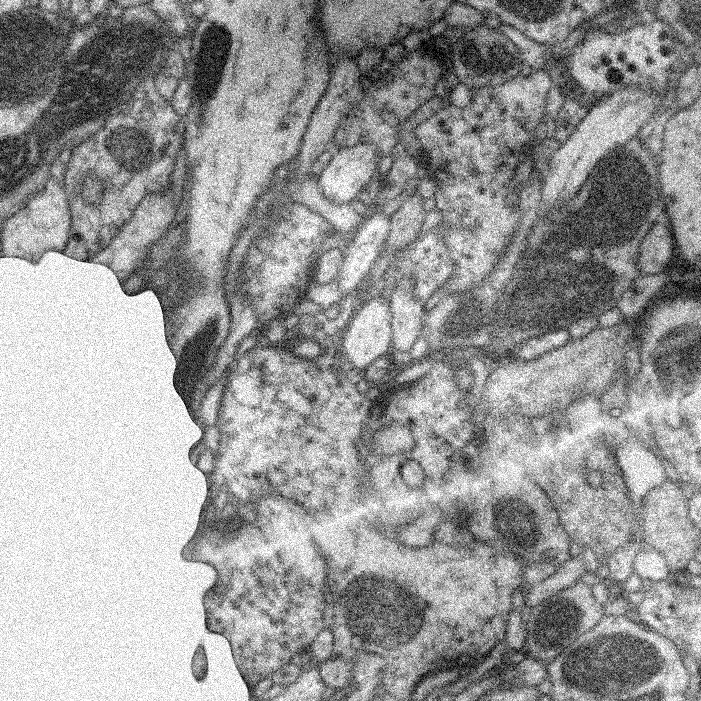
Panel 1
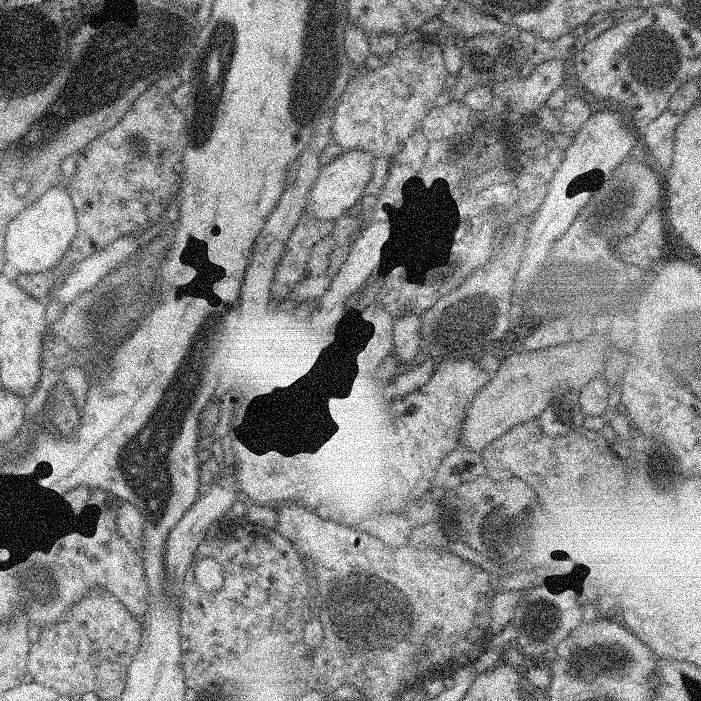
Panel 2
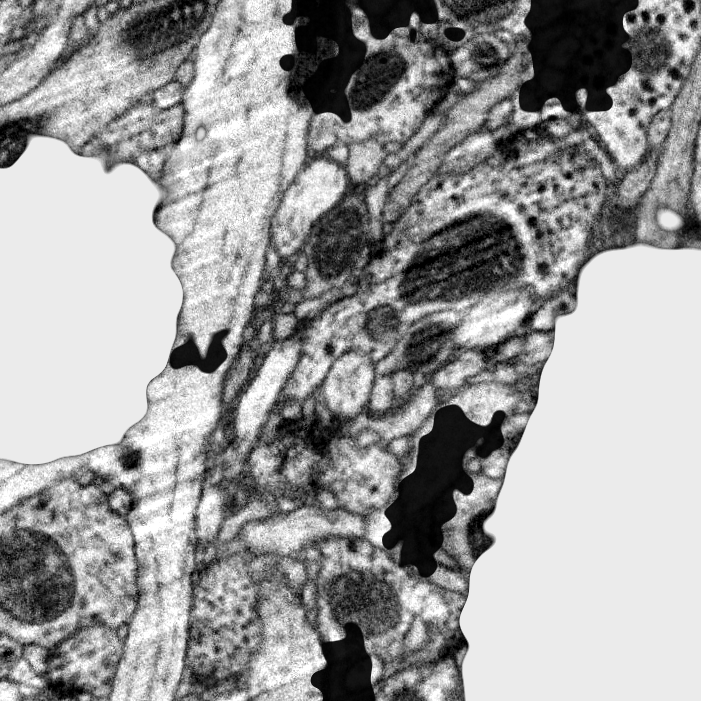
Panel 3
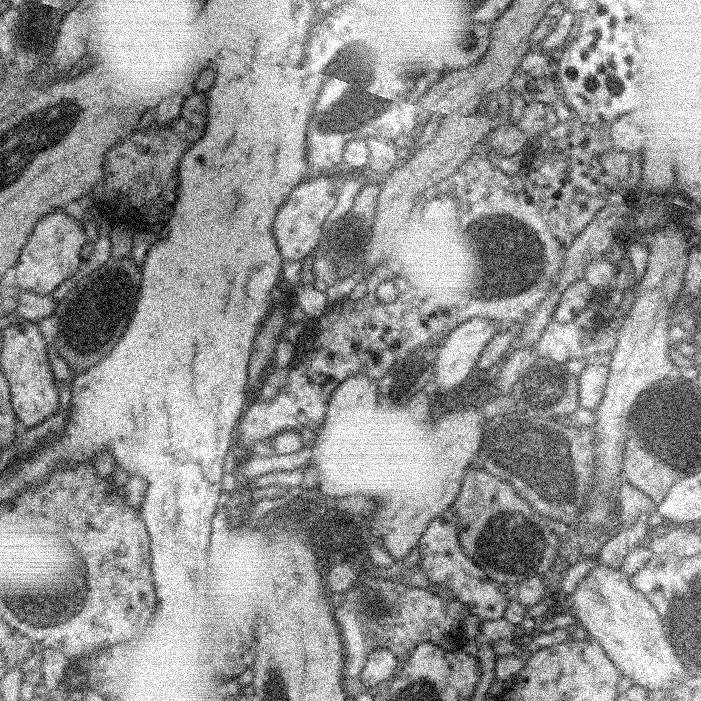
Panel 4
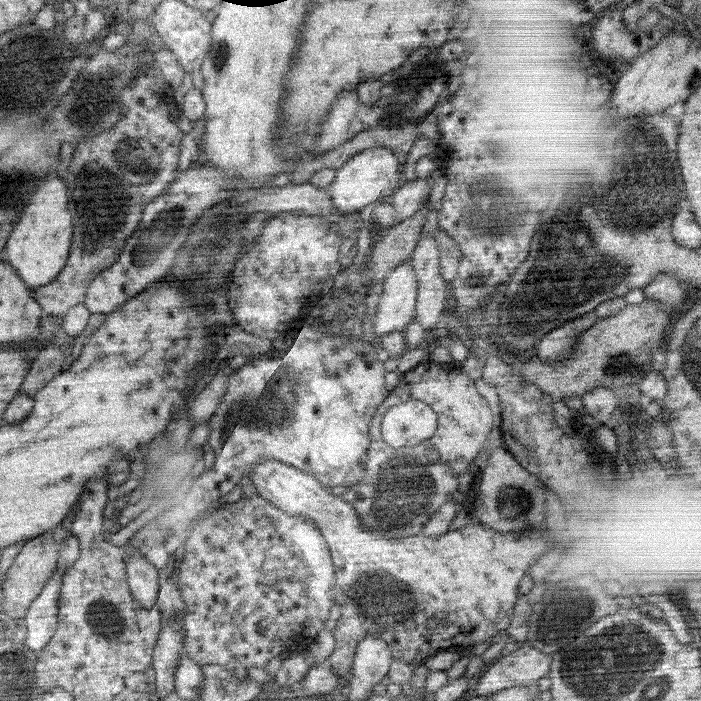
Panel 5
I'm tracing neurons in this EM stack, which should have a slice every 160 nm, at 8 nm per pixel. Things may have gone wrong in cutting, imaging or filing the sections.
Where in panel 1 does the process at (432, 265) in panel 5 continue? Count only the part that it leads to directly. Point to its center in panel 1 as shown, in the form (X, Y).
(408, 314)

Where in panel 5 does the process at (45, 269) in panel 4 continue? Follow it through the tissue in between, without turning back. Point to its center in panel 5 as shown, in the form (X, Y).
(39, 250)

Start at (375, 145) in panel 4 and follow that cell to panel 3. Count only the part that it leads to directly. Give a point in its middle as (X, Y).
(365, 159)

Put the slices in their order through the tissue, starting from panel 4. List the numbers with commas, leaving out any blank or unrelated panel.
4, 3, 2, 1, 5

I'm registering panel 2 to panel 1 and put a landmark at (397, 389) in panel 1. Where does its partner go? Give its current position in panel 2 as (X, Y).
(406, 386)

